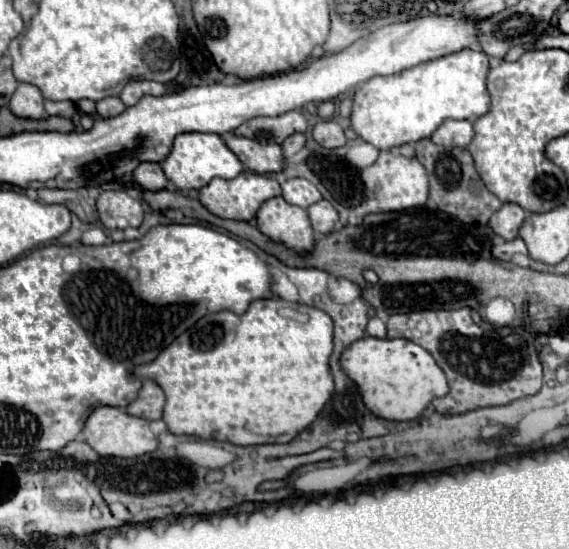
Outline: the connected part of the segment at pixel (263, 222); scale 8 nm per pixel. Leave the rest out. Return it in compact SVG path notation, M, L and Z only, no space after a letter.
M272 197L258 209L256 221L258 229L274 243L282 243L298 255L312 253L314 231L302 207L290 205L282 197Z

